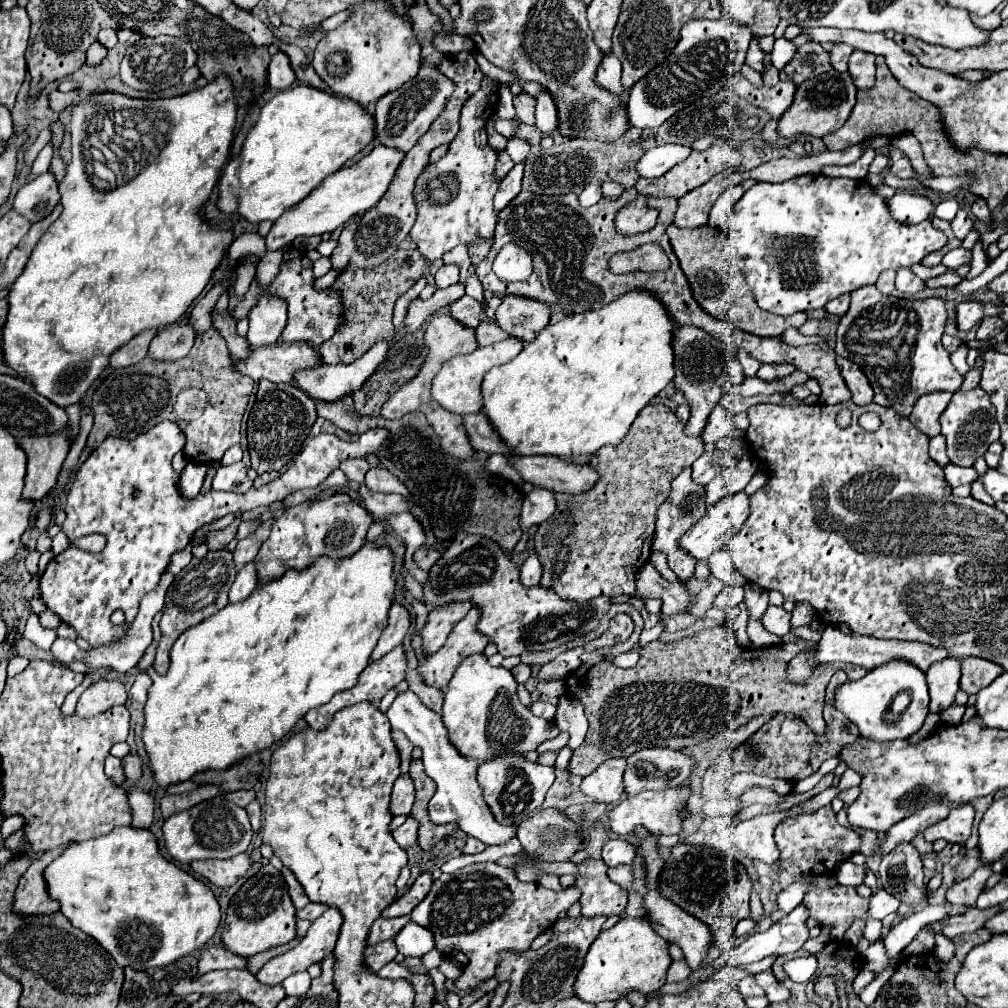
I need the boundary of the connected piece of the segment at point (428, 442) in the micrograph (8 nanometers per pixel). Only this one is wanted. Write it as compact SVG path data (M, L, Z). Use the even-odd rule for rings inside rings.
M352 396L332 404L316 402L316 406L320 418L330 420L334 426L342 428L348 434L362 434L370 428L386 428L390 432L388 442L384 442L384 446L376 452L380 466L390 470L410 490L408 502L426 510L432 524L432 532L438 542L454 540L454 530L462 528L468 534L486 536L498 542L504 552L514 550L522 534L518 522L526 494L514 482L502 476L486 474L486 452L476 452L466 460L444 454L440 448L440 438L434 434L432 426L420 412L406 414L400 420L356 416Z

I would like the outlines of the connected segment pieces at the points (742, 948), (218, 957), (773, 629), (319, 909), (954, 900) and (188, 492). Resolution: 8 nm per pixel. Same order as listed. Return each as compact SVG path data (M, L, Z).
M804 904L796 906L790 914L780 918L766 932L752 934L746 940L742 940L734 950L726 952L728 964L750 964L766 956L790 954L800 950L804 942L810 938L806 926L808 918L810 918L808 908Z
M206 946L200 952L198 971L194 978L210 972L210 970L218 970L218 968L246 968L246 958L240 958L240 956L224 950L222 946Z
M768 606L764 618L762 618L764 628L774 634L774 636L784 636L790 632L790 612L786 612L784 608L778 606Z
M310 902L306 908L296 910L296 916L298 916L298 918L306 918L306 920L314 922L318 916L322 916L322 914L324 914L324 910L326 910L326 906L324 906L324 904L314 904L314 902Z
M980 866L970 878L962 880L960 884L954 884L954 886L946 892L946 900L948 900L950 904L974 906L978 894L984 890L984 882L988 880L990 874L992 874L990 866Z
M188 462L188 466L182 472L182 480L180 480L180 490L184 496L198 496L202 490L202 482L206 476L206 464L198 464L198 462Z

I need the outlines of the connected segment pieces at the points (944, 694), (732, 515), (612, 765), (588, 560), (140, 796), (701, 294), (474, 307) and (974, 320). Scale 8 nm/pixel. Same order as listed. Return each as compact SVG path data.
M946 658L944 662L936 662L936 666L930 666L926 672L926 682L930 688L930 712L942 714L952 702L960 680L960 660L958 658Z
M744 492L724 498L724 502L708 506L706 516L678 540L678 546L696 560L708 560L710 554L724 548L726 542L740 530L748 514L750 502Z
M610 758L596 772L592 772L582 780L580 786L582 792L594 798L596 802L604 802L604 804L618 802L624 792L624 782L622 782L624 766L626 766L624 758Z
M648 404L620 444L604 446L590 456L588 464L600 472L600 480L588 494L556 494L556 514L538 526L534 536L544 568L540 586L576 604L596 596L636 596L634 576L650 558L656 510L668 500L672 480L702 452L704 442L688 436L674 412Z
M126 788L132 810L132 828L150 828L154 818L154 796L140 788Z
M670 224L666 228L666 234L670 238L672 250L678 256L680 268L684 276L688 278L688 284L692 288L692 296L700 304L704 312L710 316L726 322L732 328L738 328L742 332L754 334L754 336L770 336L776 338L780 336L788 326L800 328L806 322L804 312L796 312L792 316L778 316L778 314L768 314L766 310L760 310L748 294L748 286L744 278L732 278L732 262L736 260L734 244L728 240L728 232L722 232L712 226L700 226L700 228L678 228Z
M462 296L460 300L456 300L450 306L450 312L452 312L452 318L456 318L458 322L462 322L468 328L478 328L480 322L484 320L480 302L470 298L470 296Z
M976 300L960 302L956 306L956 328L958 330L970 330L974 324L978 324L984 316L984 304Z

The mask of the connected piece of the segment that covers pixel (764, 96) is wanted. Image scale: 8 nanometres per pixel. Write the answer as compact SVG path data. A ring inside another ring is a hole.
M740 78L734 88L734 92L740 98L768 110L768 114L774 120L778 120L780 114L784 114L784 110L788 110L788 106L792 104L792 98L794 98L794 90L796 90L796 86L790 80L780 80L776 86L766 86L766 84L752 86L746 78Z

